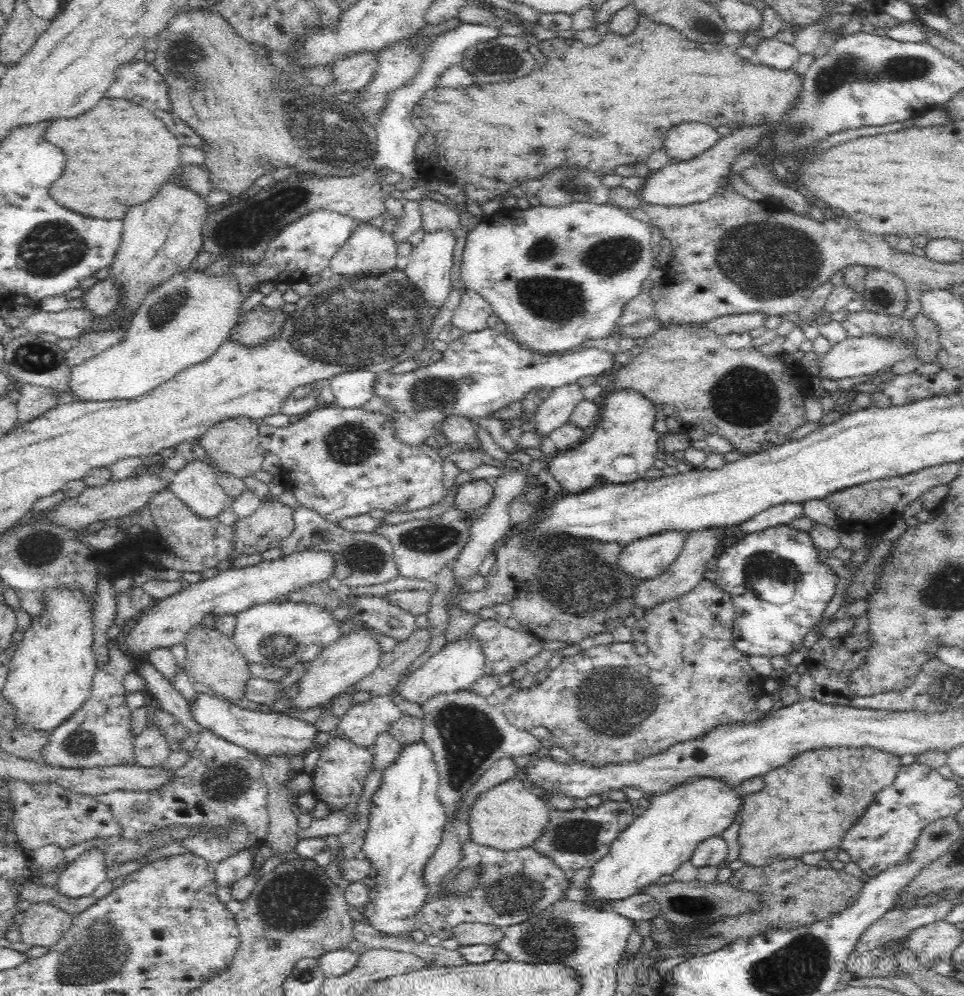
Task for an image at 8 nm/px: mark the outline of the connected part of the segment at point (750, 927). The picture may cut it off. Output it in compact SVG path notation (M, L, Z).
M800 859L774 861L761 867L744 865L740 869L732 870L726 883L742 891L758 893L764 901L764 908L736 916L720 916L716 920L692 926L671 926L660 912L650 918L649 936L654 942L654 949L659 950L659 959L684 957L686 960L716 952L738 939L747 941L754 935L763 935L770 930L789 931L825 921L851 907L863 887L860 878L854 878L844 869L821 868L818 865L805 864Z

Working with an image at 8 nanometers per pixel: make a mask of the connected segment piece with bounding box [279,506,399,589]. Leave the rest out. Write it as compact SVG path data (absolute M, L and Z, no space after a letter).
M304 506L293 509L294 530L280 544L283 556L294 555L294 552L326 551L334 555L336 577L343 589L376 586L389 582L399 576L394 558L393 546L388 538L382 535L365 532L346 531L336 523L324 520L316 511Z

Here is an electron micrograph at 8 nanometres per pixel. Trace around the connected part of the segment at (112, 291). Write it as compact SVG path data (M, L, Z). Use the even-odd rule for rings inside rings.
M109 277L102 279L93 287L87 289L81 298L84 300L84 304L86 304L85 308L94 316L106 316L106 314L110 314L110 312L116 310L116 307L121 302L118 286Z

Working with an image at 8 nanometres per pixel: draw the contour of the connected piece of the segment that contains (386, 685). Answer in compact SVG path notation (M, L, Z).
M417 629L406 640L396 643L390 652L382 653L378 666L368 676L335 698L345 698L356 692L368 692L371 697L389 696L399 686L406 668L428 649L429 642L428 629Z

